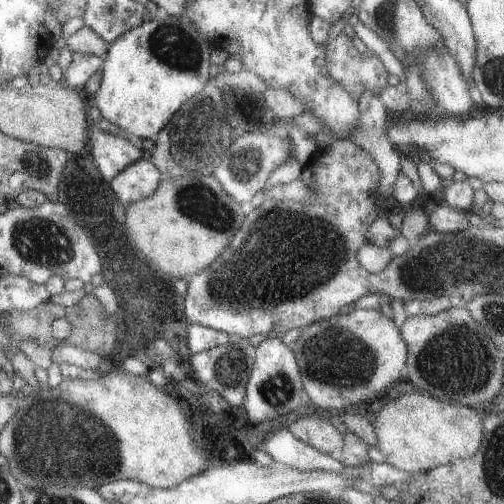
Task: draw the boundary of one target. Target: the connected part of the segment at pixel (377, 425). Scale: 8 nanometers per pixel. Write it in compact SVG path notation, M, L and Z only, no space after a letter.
M410 392L382 406L376 412L373 428L379 443L376 448L386 455L386 462L409 473L424 474L457 459L472 457L483 438L482 414L478 410L432 398L426 392Z

